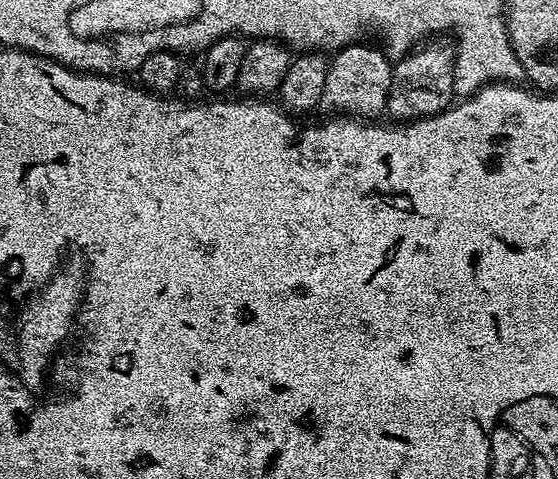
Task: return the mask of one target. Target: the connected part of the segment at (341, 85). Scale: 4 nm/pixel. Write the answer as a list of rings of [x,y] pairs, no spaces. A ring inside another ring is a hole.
[[[368,42],[345,44],[328,60],[328,73],[326,74],[326,86],[322,90],[322,98],[319,107],[329,108],[332,114],[347,114],[357,118],[376,118],[385,111],[388,95],[391,92],[391,78],[393,61],[386,55],[383,47],[371,48]]]

